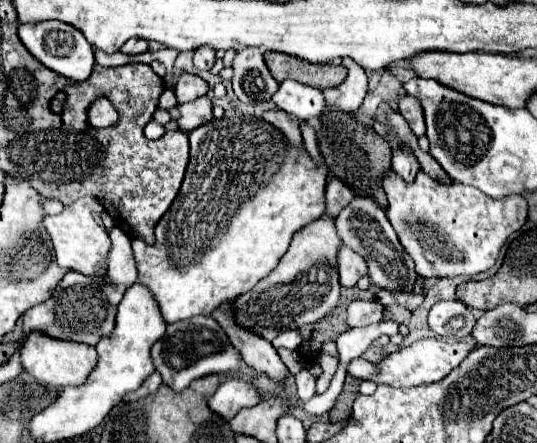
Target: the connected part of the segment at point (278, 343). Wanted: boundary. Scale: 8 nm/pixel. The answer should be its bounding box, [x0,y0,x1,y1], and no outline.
[272,331,300,349]

